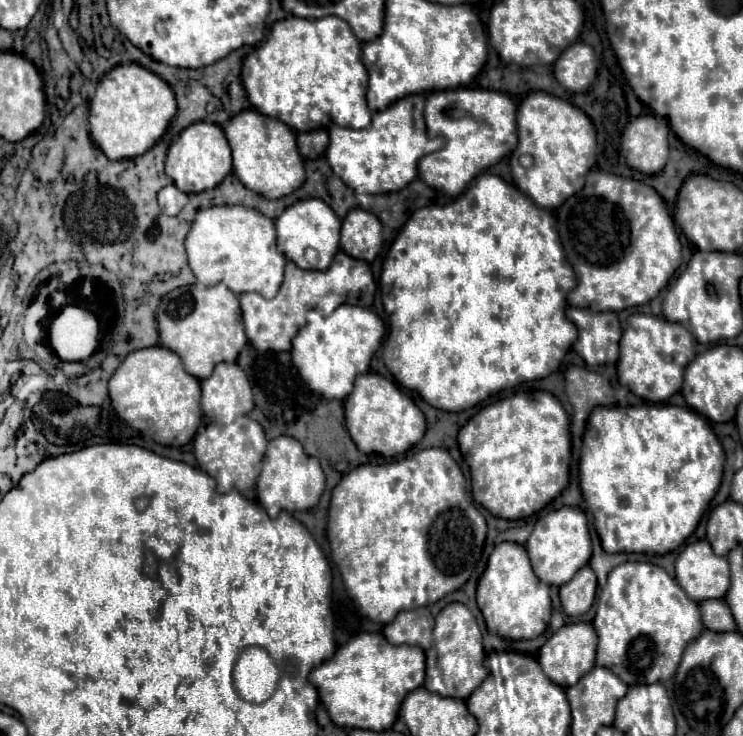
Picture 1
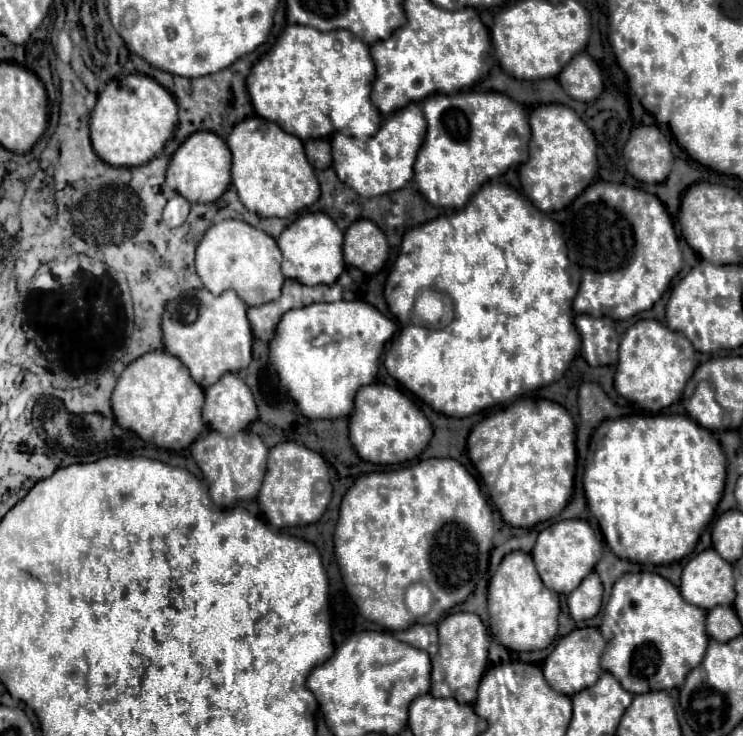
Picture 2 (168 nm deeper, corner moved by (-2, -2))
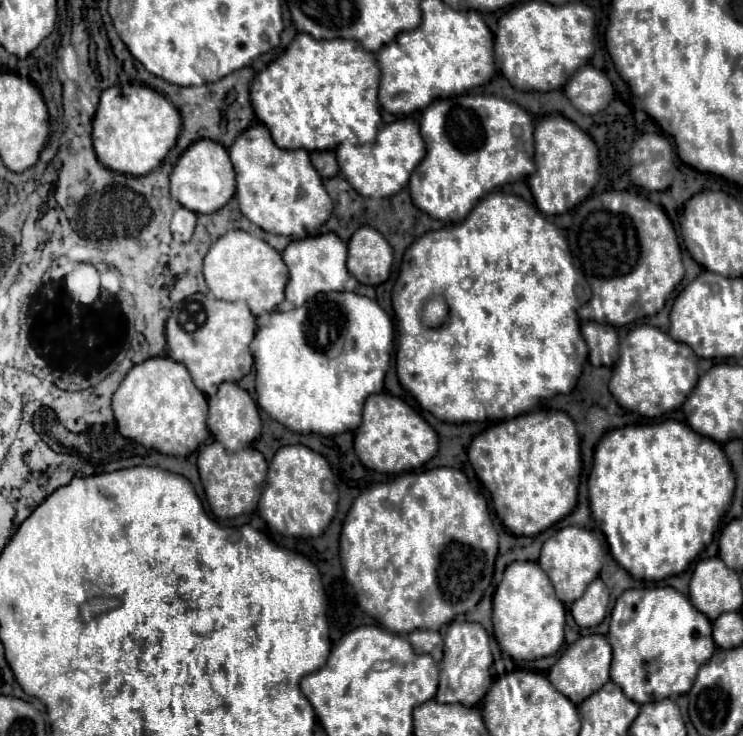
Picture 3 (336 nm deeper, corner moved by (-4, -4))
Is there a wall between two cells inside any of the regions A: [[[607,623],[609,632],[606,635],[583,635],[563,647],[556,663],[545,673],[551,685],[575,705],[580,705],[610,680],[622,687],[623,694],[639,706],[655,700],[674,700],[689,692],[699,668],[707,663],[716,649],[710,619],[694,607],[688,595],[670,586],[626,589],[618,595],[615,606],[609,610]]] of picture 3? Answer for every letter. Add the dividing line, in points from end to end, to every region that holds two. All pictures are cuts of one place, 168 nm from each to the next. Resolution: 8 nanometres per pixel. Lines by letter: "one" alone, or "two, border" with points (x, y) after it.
A: two, border (606, 635), (611, 649), (609, 663), (610, 679)

